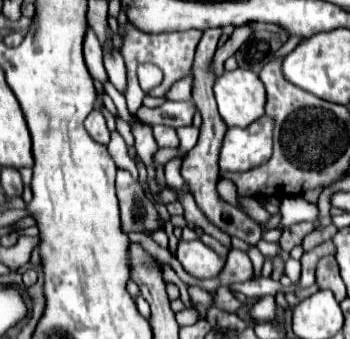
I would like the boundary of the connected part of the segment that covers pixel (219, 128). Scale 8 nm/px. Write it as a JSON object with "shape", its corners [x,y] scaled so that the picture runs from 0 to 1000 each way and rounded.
{"shape":[[[594,83],[571,124],[566,124],[566,142],[560,142],[560,165],[554,165],[554,195],[549,195],[549,218],[554,218],[554,242],[549,242],[549,289],[554,289],[554,307],[560,319],[571,324],[577,336],[577,378],[571,378],[571,407],[560,419],[560,431],[526,460],[526,478],[520,478],[520,525],[543,560],[543,572],[554,578],[560,590],[560,608],[583,625],[583,637],[611,661],[623,667],[634,684],[657,690],[657,696],[674,696],[709,720],[731,720],[743,702],[749,702],[749,678],[743,678],[743,661],[726,655],[720,643],[709,643],[697,625],[686,625],[680,614],[657,608],[651,596],[640,596],[623,566],[617,566],[617,537],[623,537],[623,448],[629,448],[629,431],[634,431],[634,407],[646,395],[646,366],[640,354],[629,348],[623,336],[623,319],[617,319],[617,295],[606,283],[606,248],[617,236],[617,224],[606,224],[606,212],[594,212],[594,189],[606,189],[606,165],[617,153],[617,130],[623,130],[623,112],[629,112],[634,88],[629,83]]]}

